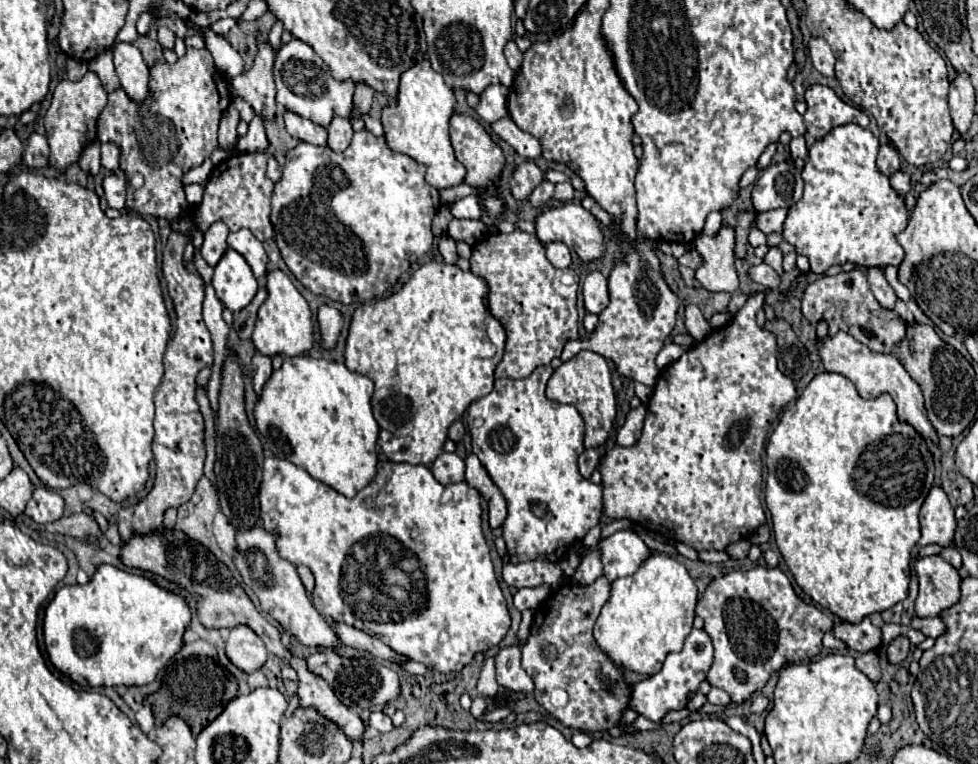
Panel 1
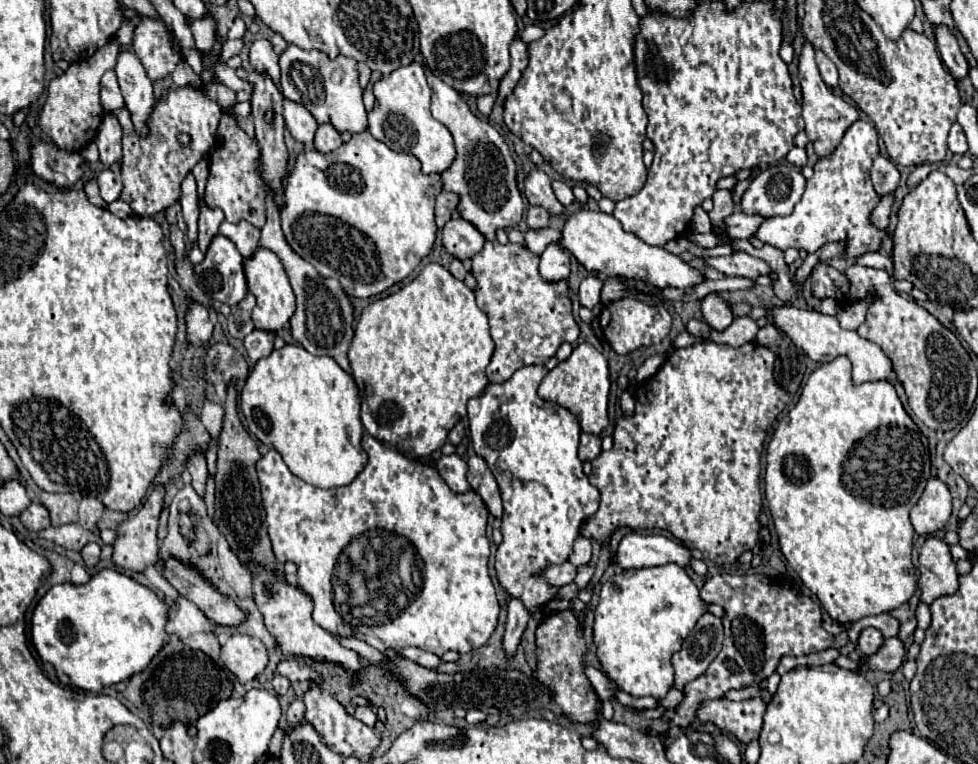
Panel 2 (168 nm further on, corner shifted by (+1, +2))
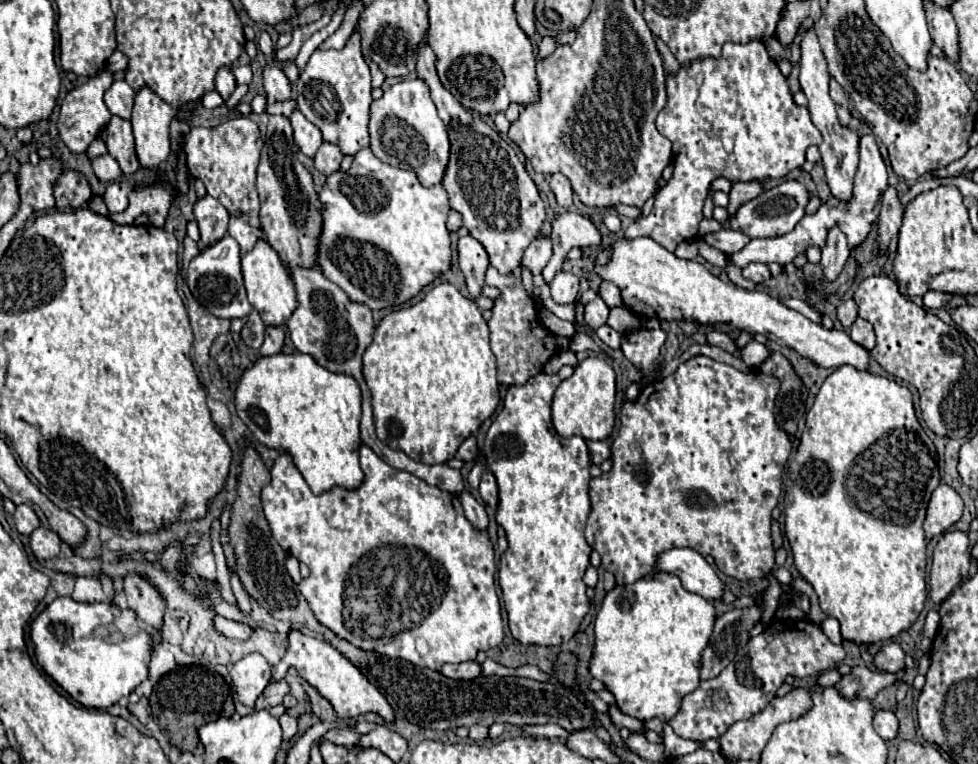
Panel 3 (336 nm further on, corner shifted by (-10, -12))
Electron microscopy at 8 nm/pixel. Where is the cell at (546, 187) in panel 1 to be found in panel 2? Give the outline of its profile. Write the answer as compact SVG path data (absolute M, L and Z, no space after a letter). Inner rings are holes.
M531 205L529 211L527 211L527 225L529 229L541 229L541 227L547 227L547 221L549 221L549 213L545 207L541 205Z

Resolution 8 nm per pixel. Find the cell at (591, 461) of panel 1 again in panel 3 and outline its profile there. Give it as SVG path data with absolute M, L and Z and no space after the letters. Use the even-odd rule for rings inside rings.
M588 441L588 451L590 451L590 461L600 465L610 457L610 447L606 441Z

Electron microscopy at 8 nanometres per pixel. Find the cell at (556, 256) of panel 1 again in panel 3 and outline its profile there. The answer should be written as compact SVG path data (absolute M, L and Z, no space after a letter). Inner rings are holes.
M560 271L550 283L550 295L556 303L574 303L578 289L580 289L578 277L572 273L564 273L564 271Z

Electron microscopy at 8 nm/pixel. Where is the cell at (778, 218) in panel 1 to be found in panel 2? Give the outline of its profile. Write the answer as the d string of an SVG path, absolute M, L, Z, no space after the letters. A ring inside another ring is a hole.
M735 209L735 213L729 219L725 219L727 233L729 233L729 237L735 237L735 239L749 239L749 237L753 237L763 221L765 221L765 217L761 217L761 215L747 215L741 209Z

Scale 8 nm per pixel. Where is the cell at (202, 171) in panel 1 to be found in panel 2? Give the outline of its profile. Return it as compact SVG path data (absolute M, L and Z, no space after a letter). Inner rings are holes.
M189 173L189 177L185 177L185 181L181 183L181 207L183 207L183 217L185 217L185 223L189 227L187 231L187 237L189 237L189 243L197 243L197 217L199 217L199 197L197 197L197 191L195 191L195 177Z

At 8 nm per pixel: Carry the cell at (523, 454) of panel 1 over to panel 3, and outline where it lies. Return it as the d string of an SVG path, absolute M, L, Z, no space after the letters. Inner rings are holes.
M540 373L528 379L524 385L508 387L502 411L494 417L486 441L484 455L486 465L498 481L498 507L496 521L504 527L508 549L500 557L498 583L502 589L504 609L508 613L508 627L512 637L522 645L544 645L558 647L574 637L582 619L590 611L590 599L586 597L586 585L582 581L586 567L590 565L590 545L584 539L586 517L592 511L588 499L590 483L590 455L582 437L560 437L552 427L550 405L556 387L560 385L558 375Z

